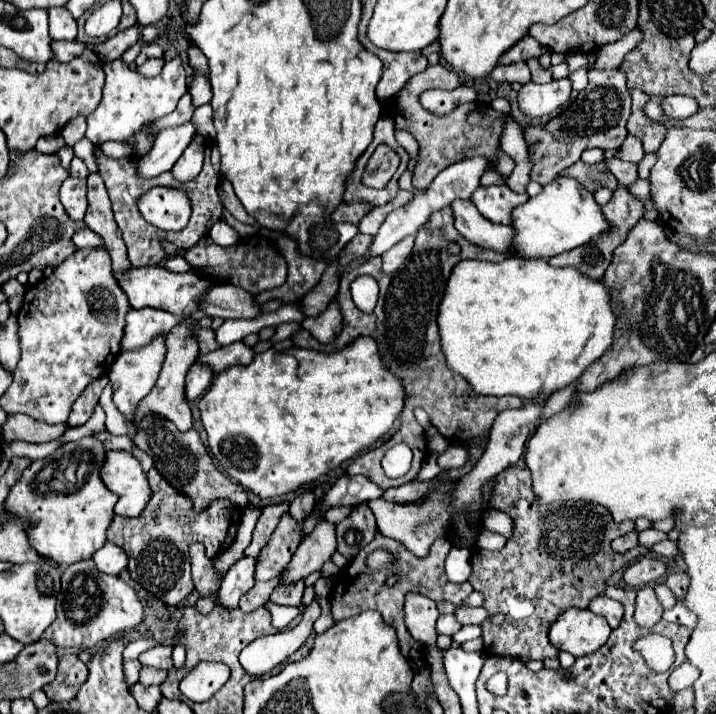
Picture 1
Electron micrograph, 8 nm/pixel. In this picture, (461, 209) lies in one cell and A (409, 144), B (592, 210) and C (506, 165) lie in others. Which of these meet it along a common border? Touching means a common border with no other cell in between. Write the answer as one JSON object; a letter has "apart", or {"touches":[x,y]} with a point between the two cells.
{"A":"apart","B":{"touches":[513,241]},"C":"apart"}

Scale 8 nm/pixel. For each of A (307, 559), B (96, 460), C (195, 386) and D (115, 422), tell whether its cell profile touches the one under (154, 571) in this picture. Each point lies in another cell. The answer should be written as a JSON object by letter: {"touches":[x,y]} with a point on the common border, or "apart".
{"A":"apart","B":{"touches":[101,441]},"C":"apart","D":{"touches":[120,435]}}

